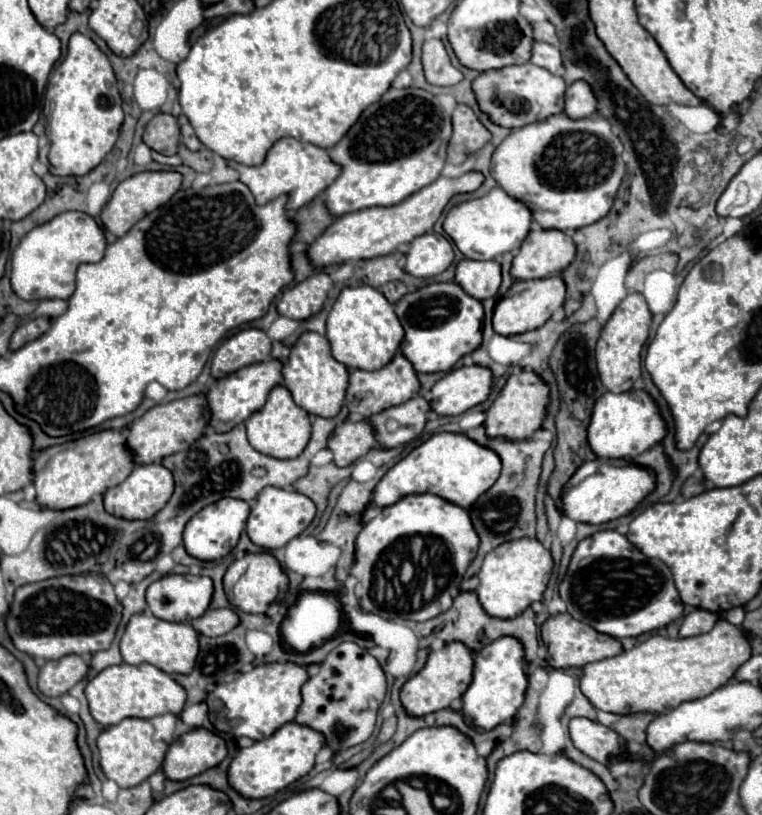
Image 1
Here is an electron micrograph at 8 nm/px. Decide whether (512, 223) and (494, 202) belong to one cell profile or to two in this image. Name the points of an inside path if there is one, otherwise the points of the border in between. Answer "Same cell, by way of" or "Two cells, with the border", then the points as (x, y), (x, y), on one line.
Same cell, by way of (500, 213)

